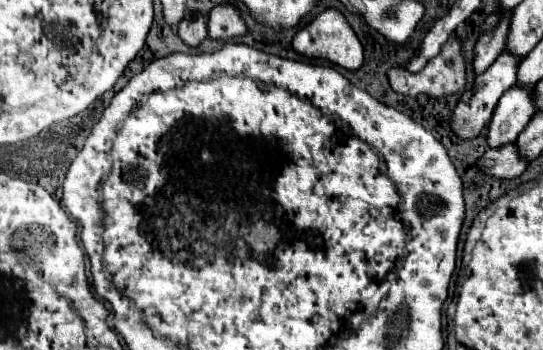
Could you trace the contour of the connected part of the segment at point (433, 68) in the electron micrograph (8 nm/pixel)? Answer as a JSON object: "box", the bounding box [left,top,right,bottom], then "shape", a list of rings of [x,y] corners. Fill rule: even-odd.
{"box":[388,34,466,98],"shape":[[[452,34],[448,38],[448,42],[444,44],[440,54],[432,58],[420,72],[410,74],[406,64],[390,68],[388,80],[390,80],[390,86],[392,86],[394,92],[406,94],[406,96],[426,94],[426,96],[432,96],[432,98],[446,98],[446,96],[464,92],[466,90],[466,58],[462,54],[462,38]]]}

